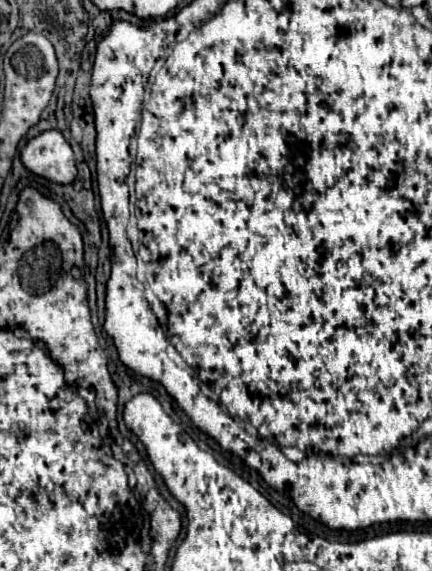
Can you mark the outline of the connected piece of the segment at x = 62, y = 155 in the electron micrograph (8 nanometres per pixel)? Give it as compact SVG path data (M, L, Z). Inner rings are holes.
M43 131L39 137L31 139L21 151L21 161L29 171L53 183L67 185L77 177L71 145L61 131Z

